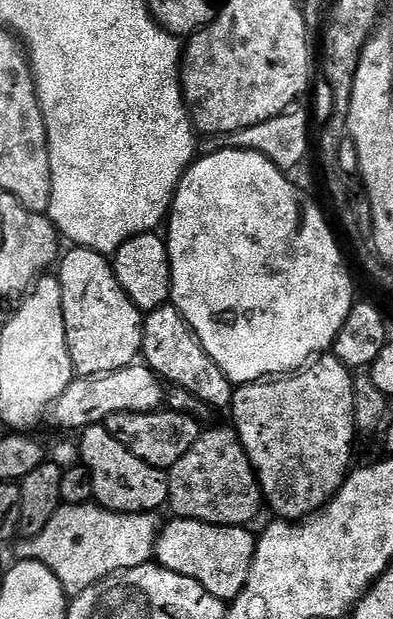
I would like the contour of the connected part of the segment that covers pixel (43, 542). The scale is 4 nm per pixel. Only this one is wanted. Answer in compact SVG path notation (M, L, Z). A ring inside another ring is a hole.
M98 504L86 506L64 505L45 524L45 532L41 532L36 538L20 541L18 557L23 560L34 560L45 564L61 580L63 590L68 596L74 596L85 592L93 584L97 584L102 578L110 578L111 575L121 570L132 570L138 566L148 565L155 553L155 542L159 539L161 522L158 522L155 514L118 514L112 510L104 510Z

